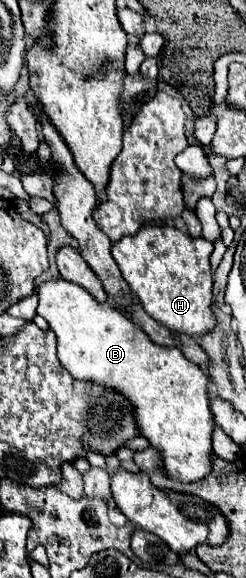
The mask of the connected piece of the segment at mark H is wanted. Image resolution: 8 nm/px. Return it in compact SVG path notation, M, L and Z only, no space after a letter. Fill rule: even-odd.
M143 226L135 236L125 236L115 242L111 252L131 292L151 318L189 336L203 336L203 332L209 332L215 326L211 314L211 242L193 238L173 226Z

